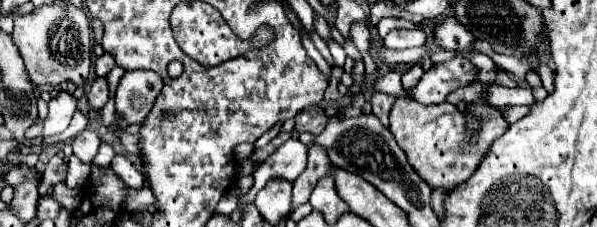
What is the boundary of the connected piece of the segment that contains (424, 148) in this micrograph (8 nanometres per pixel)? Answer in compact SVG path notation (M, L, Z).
M396 98L398 102L390 112L390 132L394 134L398 146L404 150L408 164L418 172L418 176L432 188L442 188L450 194L456 186L468 182L468 178L478 170L492 142L508 130L508 122L500 116L500 110L482 102L468 102L470 114L474 112L480 120L478 130L468 130L468 116L460 112L454 104L442 102L436 106L420 106L408 98Z

